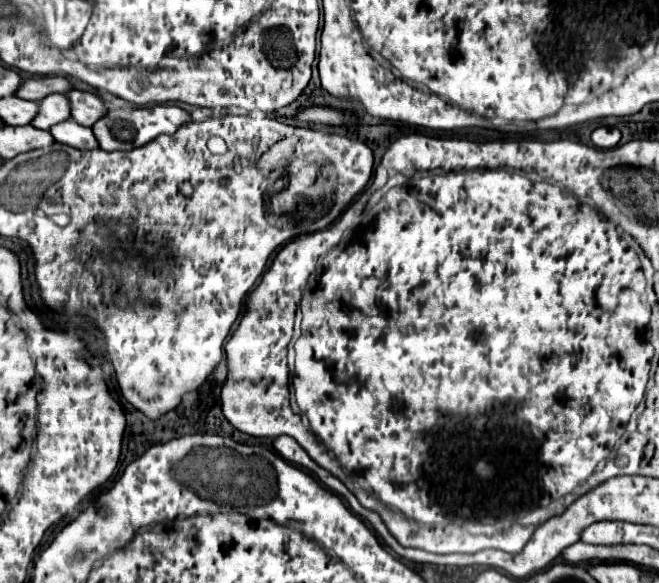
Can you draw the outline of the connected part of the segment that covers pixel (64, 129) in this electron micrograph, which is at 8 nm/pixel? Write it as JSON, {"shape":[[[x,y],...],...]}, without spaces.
{"shape":[[[64,120],[64,122],[56,124],[56,126],[52,126],[50,134],[54,136],[56,142],[68,144],[68,146],[78,148],[78,150],[92,150],[92,148],[98,146],[92,130],[86,128],[86,126],[80,126],[74,120]]]}

